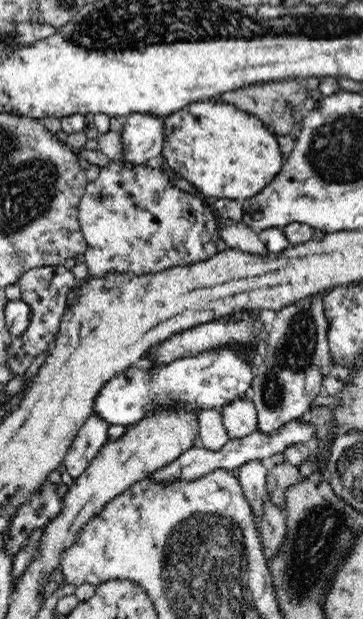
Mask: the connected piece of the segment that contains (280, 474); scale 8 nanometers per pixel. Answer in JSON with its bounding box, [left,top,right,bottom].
[266,462,299,511]

